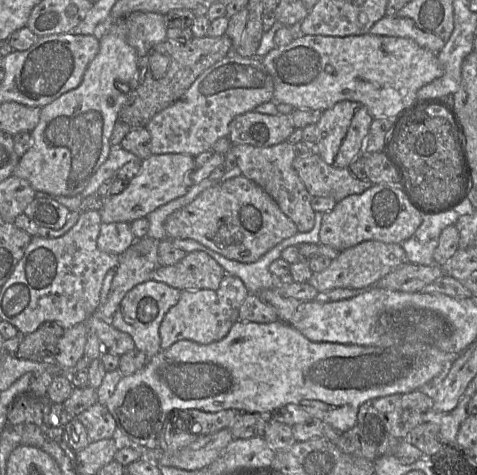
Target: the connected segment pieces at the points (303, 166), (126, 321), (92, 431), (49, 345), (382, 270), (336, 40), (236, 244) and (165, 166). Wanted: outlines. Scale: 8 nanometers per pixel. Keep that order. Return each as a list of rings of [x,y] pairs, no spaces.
[[[319,155],[296,156],[293,167],[312,197],[328,197],[336,202],[361,194],[373,184],[351,174],[348,168],[328,165]]]
[[[149,280],[133,287],[123,297],[110,323],[117,330],[129,334],[135,347],[142,351],[148,361],[161,351],[159,328],[165,314],[177,304],[181,291],[163,282]]]
[[[99,403],[86,409],[77,420],[85,427],[90,443],[104,439],[118,438],[118,428],[113,416]]]
[[[45,322],[40,327],[24,335],[15,356],[34,362],[57,365],[57,345],[65,328],[57,322]]]
[[[374,240],[364,241],[341,251],[325,270],[313,273],[308,283],[318,292],[336,288],[368,289],[377,285],[382,278],[404,263],[408,263],[408,261],[400,244]]]
[[[371,33],[350,36],[324,36],[302,34],[284,46],[277,46],[262,58],[274,81],[275,102],[295,108],[324,111],[337,102],[349,100],[363,104],[375,118],[399,118],[412,108],[418,90],[443,75],[438,55],[405,37],[374,35]]]
[[[236,176],[203,191],[191,203],[170,214],[164,222],[164,229],[167,237],[166,239],[193,239],[207,248],[223,255],[224,257],[241,263],[253,263],[258,261],[263,255],[265,255],[268,251],[281,243],[283,240],[290,238],[298,233],[298,229],[295,223],[281,211],[275,200],[259,185],[244,176]]]
[[[166,153],[152,154],[141,160],[139,173],[127,182],[126,188],[119,194],[107,197],[102,208],[99,210],[103,223],[127,222],[132,223],[134,220],[146,217],[150,212],[158,207],[169,203],[183,196],[189,188],[189,175],[194,167],[194,158],[189,154],[183,153]]]

